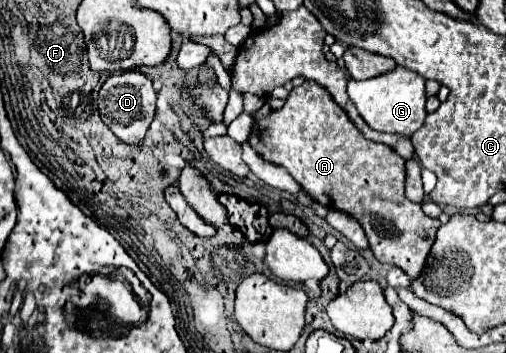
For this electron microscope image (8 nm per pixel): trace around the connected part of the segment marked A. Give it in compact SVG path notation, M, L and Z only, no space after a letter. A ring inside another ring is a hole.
M305 81L303 85L293 87L285 105L279 111L271 111L269 115L255 121L249 135L249 145L265 161L285 167L311 199L329 209L345 211L347 215L355 217L369 239L371 251L381 263L403 269L411 279L421 275L429 249L435 241L435 233L441 225L439 219L427 217L421 211L419 203L413 203L405 197L405 159L383 143L367 141L355 129L347 113L343 113L343 109L333 101L325 87L315 81Z

